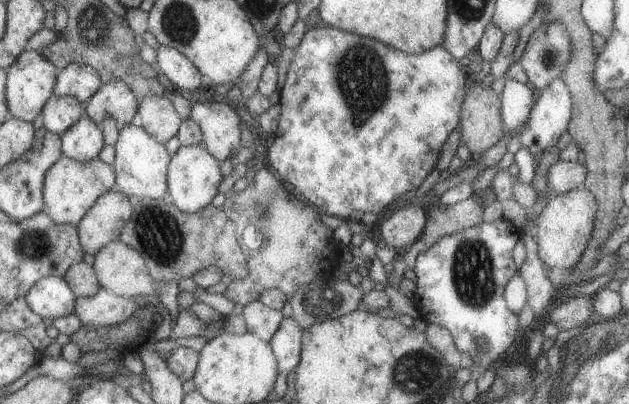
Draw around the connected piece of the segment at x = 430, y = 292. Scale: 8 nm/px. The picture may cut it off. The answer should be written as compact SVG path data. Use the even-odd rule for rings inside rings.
M501 217L491 223L481 221L472 228L441 236L429 246L429 249L415 252L415 261L411 270L416 276L416 292L410 299L412 304L428 324L446 327L452 335L456 349L469 354L470 359L477 363L481 373L503 357L507 347L519 337L518 315L512 313L503 300L503 287L518 269L511 258L511 250L515 247L519 236L519 230L509 220ZM479 337L487 340L487 350L483 354L475 349L475 341Z

